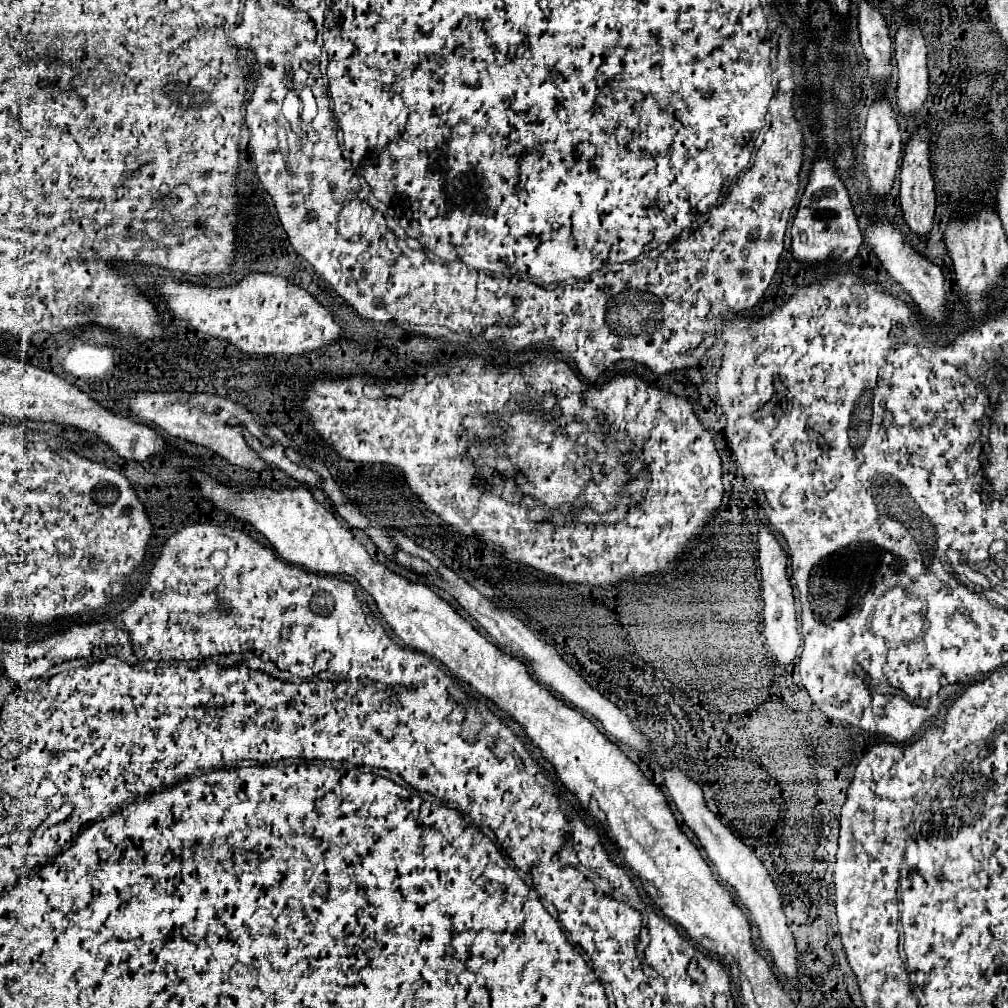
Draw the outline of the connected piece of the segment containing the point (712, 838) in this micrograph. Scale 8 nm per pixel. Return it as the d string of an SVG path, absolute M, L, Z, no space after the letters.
M663 768L663 778L665 778L665 788L667 788L671 800L675 802L679 814L683 816L683 822L697 836L701 848L707 852L707 858L715 864L719 878L735 890L737 898L743 902L743 906L749 910L753 922L757 924L761 950L767 950L771 954L775 968L785 978L789 978L791 982L797 982L795 940L793 940L793 934L785 920L785 912L781 906L781 892L779 892L777 884L773 882L773 878L769 876L769 872L765 870L761 860L751 858L751 850L739 838L735 838L735 834L705 806L703 790L699 788L699 784L695 780L691 780L677 768Z

